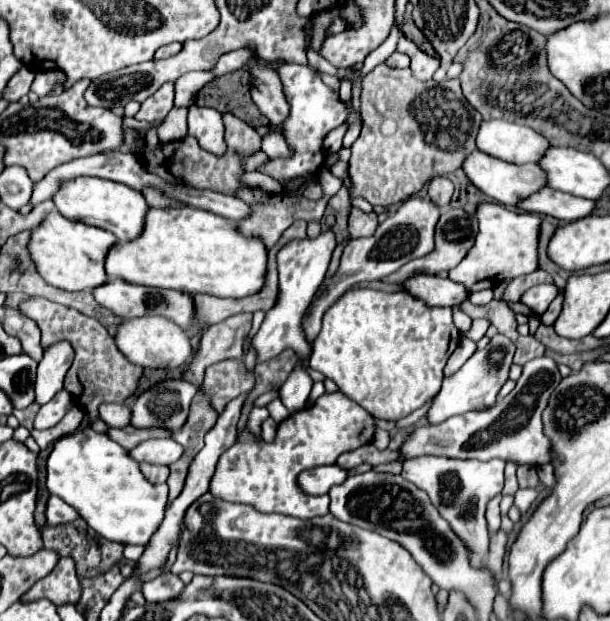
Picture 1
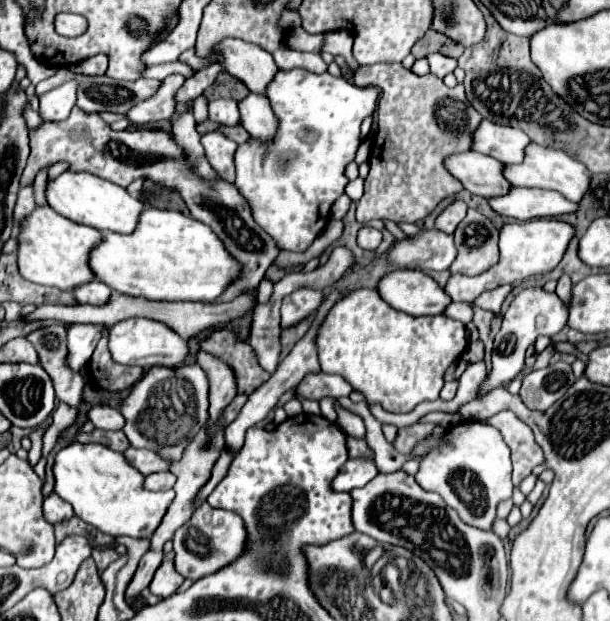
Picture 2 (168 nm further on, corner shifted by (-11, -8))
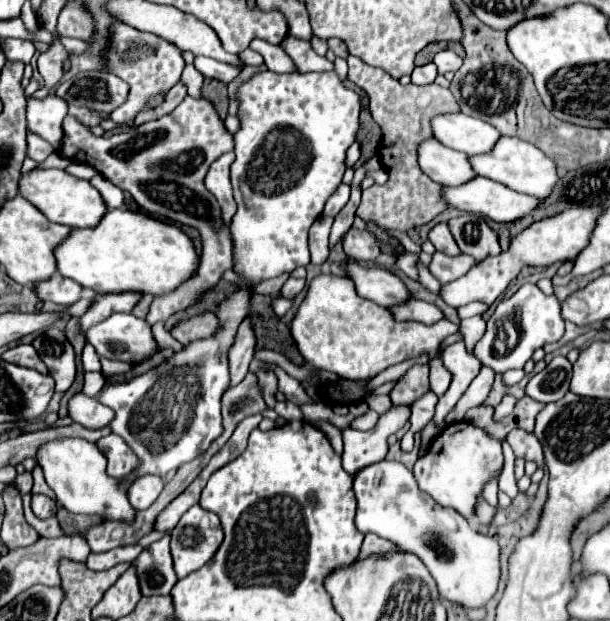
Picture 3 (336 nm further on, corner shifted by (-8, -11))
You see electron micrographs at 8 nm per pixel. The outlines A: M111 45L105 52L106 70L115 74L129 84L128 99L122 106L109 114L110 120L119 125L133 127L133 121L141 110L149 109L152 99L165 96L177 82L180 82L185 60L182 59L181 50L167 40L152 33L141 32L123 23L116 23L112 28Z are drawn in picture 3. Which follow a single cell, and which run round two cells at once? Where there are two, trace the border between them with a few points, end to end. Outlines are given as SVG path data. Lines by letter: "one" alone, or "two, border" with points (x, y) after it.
A: one

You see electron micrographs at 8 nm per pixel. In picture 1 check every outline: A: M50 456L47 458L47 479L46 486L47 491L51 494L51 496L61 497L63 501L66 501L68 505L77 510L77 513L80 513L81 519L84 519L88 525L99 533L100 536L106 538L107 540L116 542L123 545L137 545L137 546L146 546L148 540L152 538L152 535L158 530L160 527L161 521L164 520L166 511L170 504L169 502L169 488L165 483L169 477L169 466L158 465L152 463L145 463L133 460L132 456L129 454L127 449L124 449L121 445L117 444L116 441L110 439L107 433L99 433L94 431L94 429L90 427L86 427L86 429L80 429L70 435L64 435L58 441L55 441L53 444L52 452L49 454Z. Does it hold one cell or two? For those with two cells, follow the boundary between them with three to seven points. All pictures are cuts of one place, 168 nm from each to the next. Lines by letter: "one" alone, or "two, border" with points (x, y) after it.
A: two, border (139, 462), (139, 471), (147, 480), (153, 483), (164, 483)

